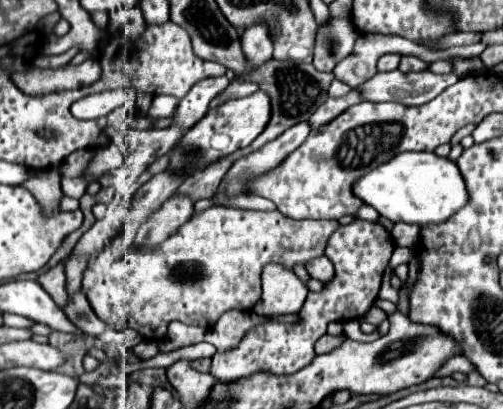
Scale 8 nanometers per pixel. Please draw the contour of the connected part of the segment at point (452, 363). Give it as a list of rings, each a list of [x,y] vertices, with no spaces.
[[[453,355],[453,357],[449,357],[449,359],[435,371],[433,377],[447,377],[447,375],[451,375],[453,371],[469,373],[469,371],[475,371],[475,367],[473,367],[465,357],[461,357],[461,355]]]

